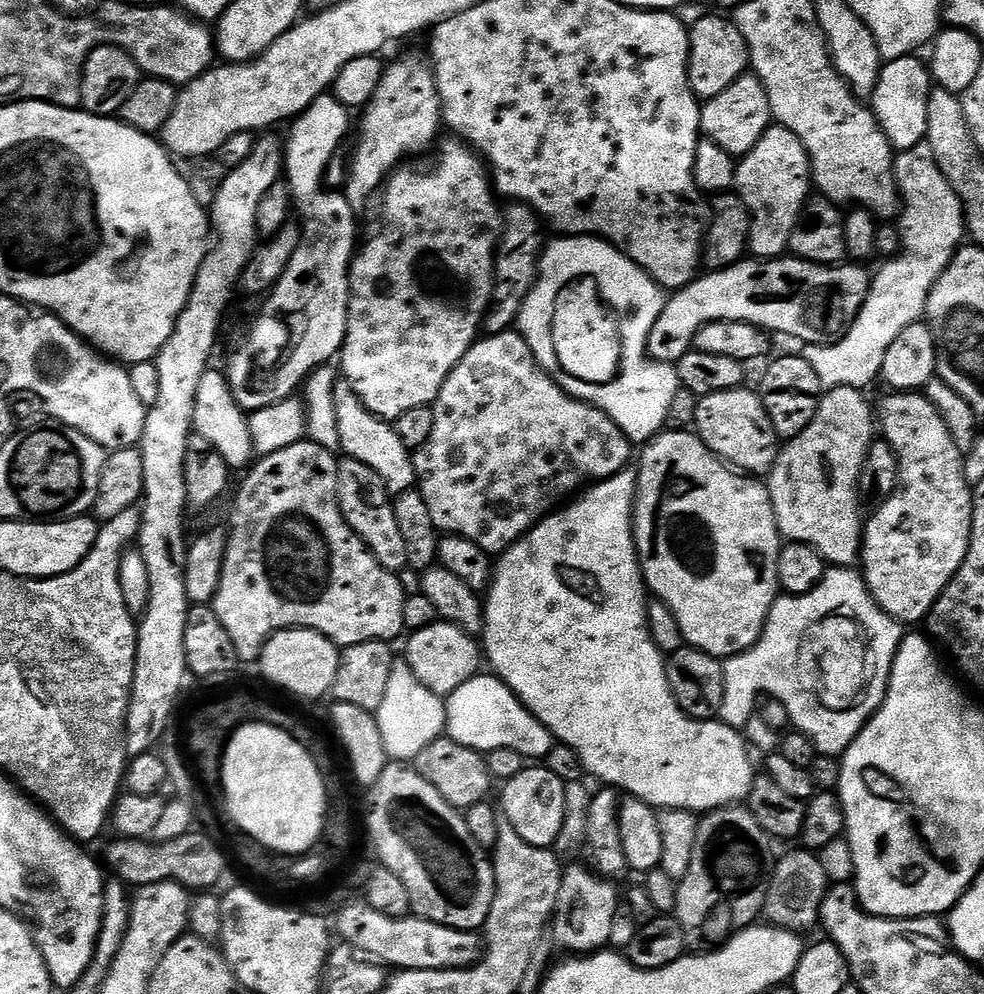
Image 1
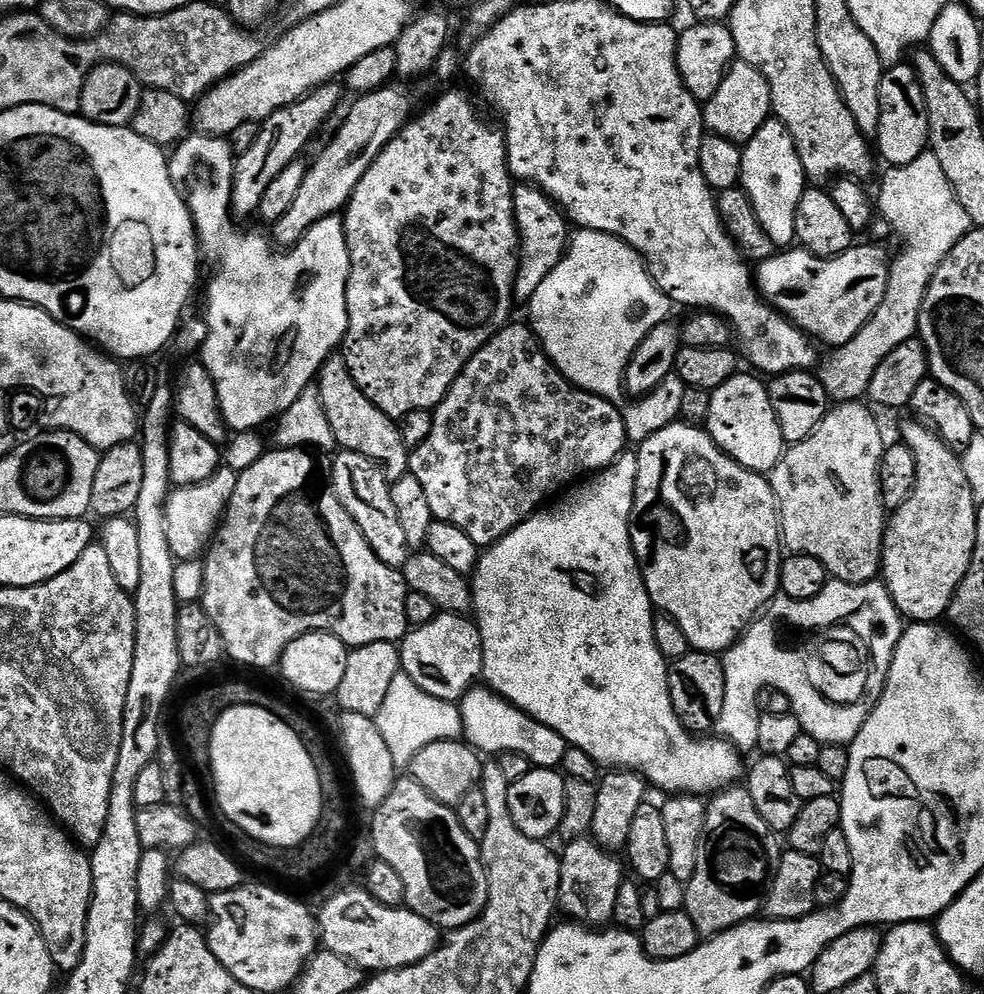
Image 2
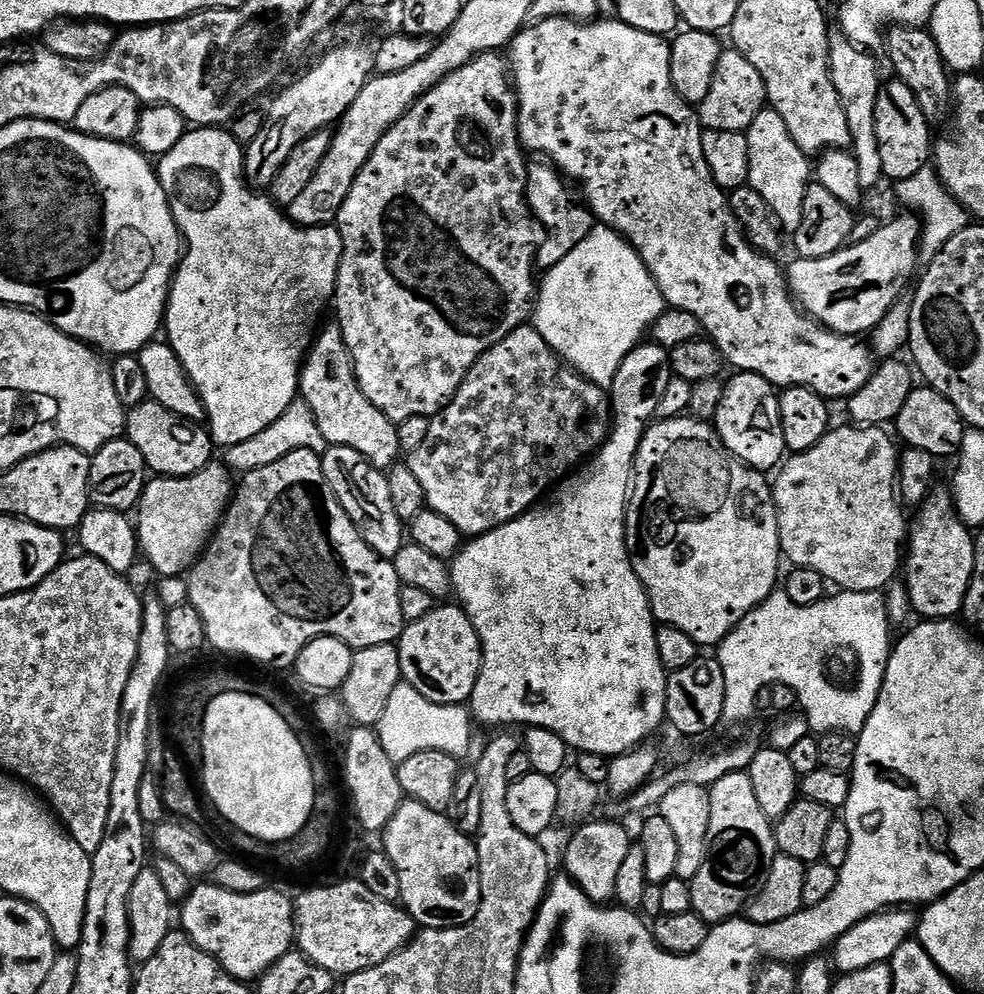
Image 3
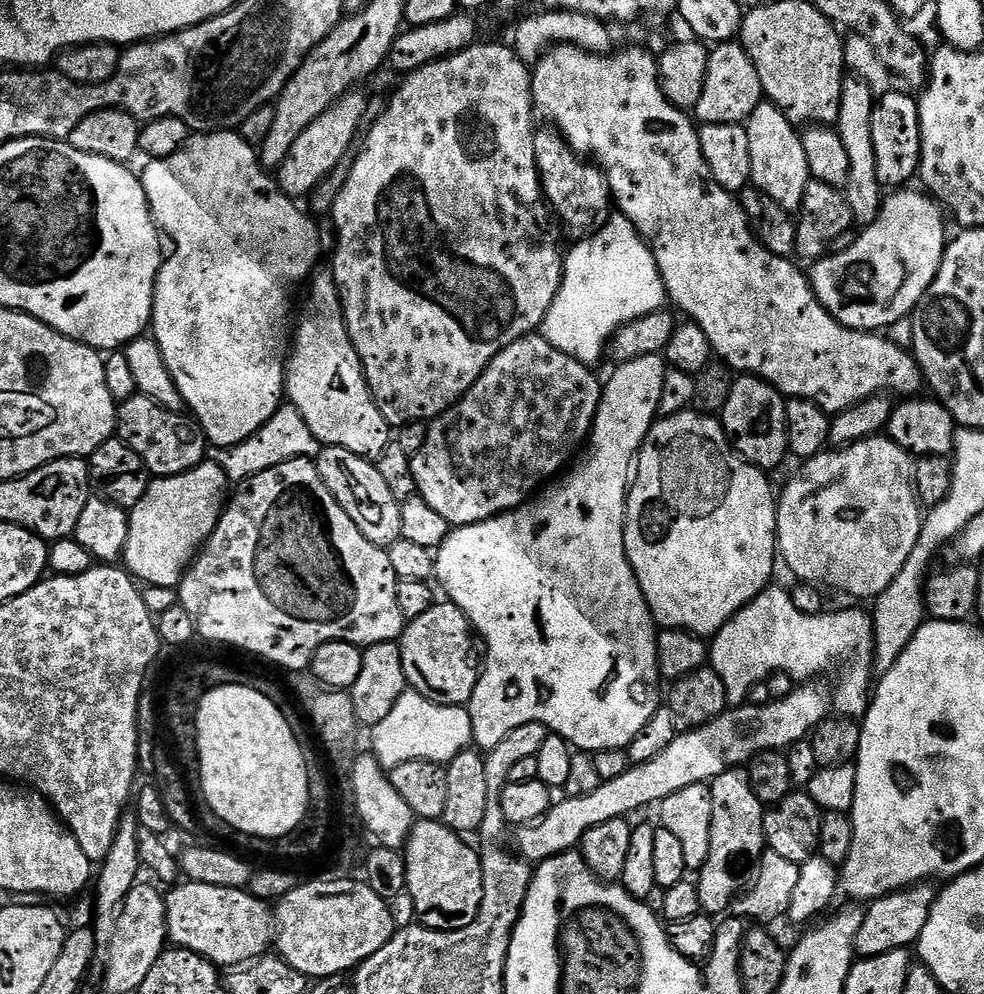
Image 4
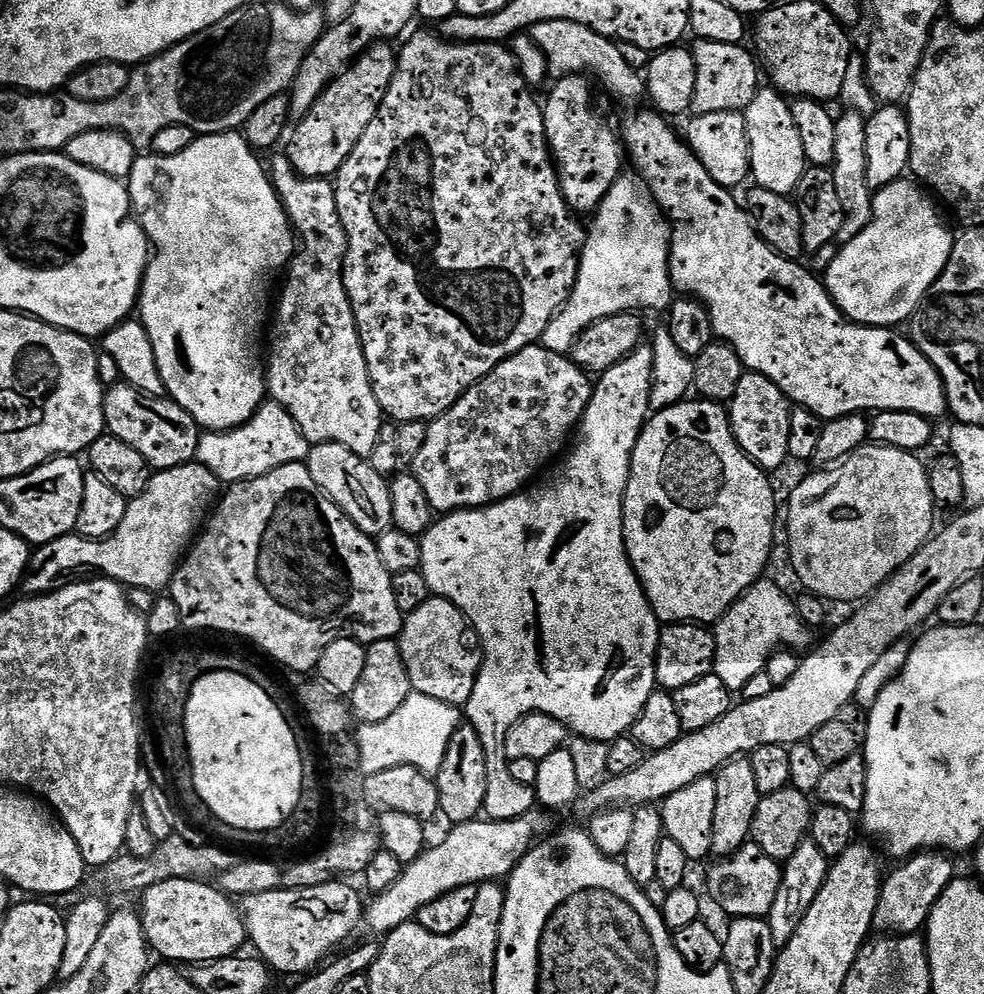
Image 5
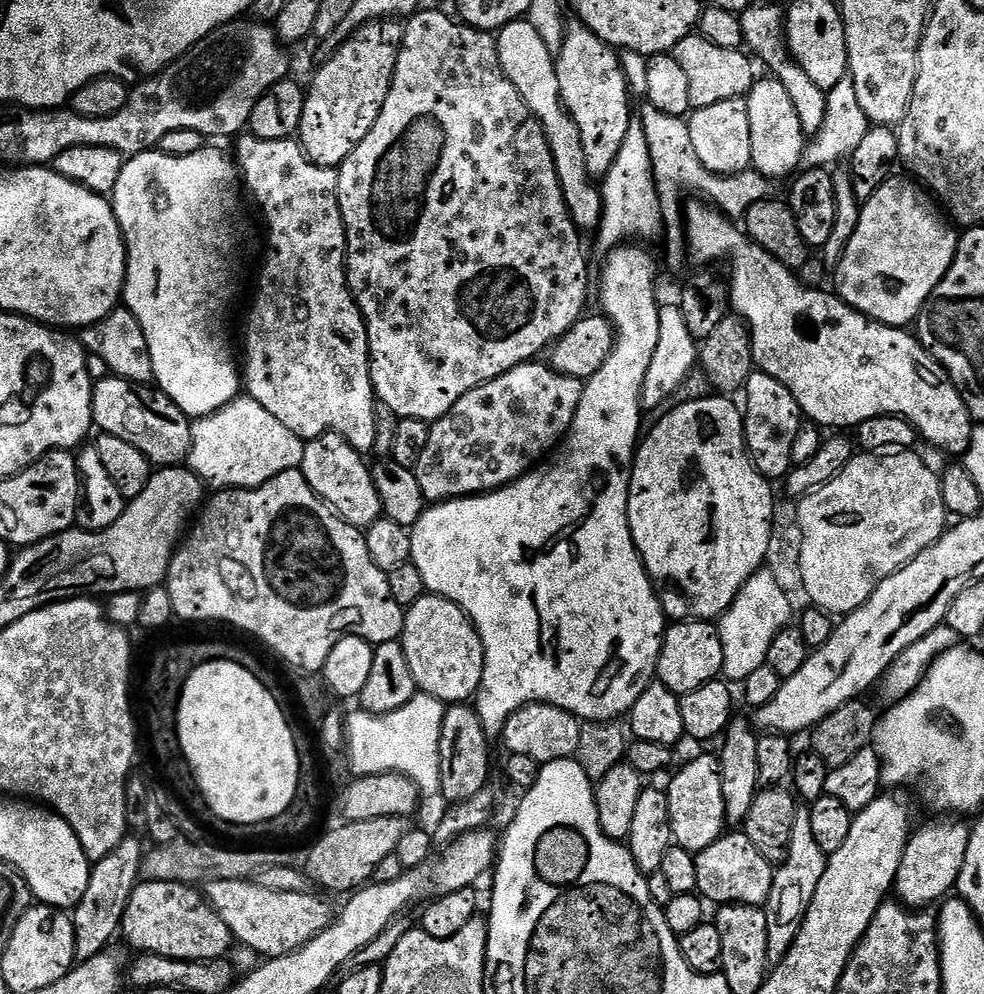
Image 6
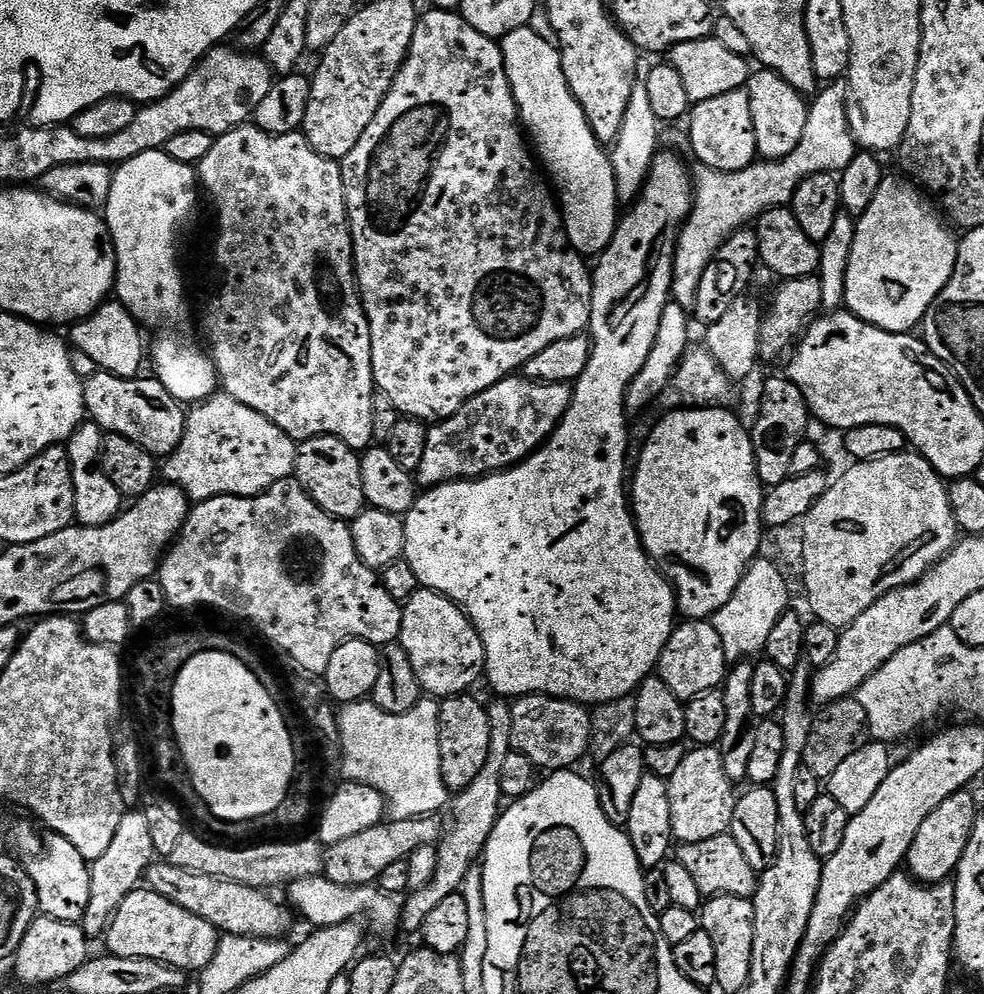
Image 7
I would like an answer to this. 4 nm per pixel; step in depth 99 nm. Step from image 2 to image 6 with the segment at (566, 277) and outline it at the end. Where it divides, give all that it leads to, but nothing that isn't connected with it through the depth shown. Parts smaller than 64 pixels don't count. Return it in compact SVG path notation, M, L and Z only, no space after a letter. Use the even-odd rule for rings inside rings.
M639 118L630 122L622 150L614 166L602 178L604 217L600 219L598 237L604 250L612 250L625 242L648 242L665 231L664 215L660 209L660 195L656 189L656 179L652 173L649 143ZM632 239L632 240L628 240Z

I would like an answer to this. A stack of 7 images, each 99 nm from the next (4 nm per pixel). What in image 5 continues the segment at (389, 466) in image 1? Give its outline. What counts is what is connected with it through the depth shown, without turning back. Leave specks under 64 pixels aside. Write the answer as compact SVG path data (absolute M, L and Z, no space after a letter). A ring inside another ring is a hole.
M284 154L273 158L270 175L288 220L292 223L298 247L292 263L286 269L288 281L280 292L280 309L276 312L276 341L272 344L272 357L269 355L266 360L267 391L275 403L291 414L309 445L341 444L362 458L371 457L374 446L378 446L380 427L386 420L378 406L378 398L374 398L356 319L344 285L344 256L348 253L348 239L338 214L333 181L299 176Z

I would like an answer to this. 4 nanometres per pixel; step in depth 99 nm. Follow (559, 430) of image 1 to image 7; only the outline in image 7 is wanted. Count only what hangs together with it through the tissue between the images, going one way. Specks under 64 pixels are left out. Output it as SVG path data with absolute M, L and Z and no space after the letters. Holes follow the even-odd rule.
M516 374L482 390L482 394L467 400L450 418L429 427L426 454L422 458L422 466L418 466L414 473L417 485L427 490L455 480L479 480L481 476L491 476L494 472L502 472L527 460L562 422L566 410L572 404L573 391L571 383L535 384L533 380L525 380Z

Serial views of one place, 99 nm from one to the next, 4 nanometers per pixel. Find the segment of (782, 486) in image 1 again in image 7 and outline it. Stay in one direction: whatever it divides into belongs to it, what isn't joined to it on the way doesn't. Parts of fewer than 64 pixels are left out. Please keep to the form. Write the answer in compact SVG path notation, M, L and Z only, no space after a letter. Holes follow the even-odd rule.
M905 450L877 460L862 460L851 465L840 477L833 479L828 485L828 489L820 495L818 502L808 511L802 523L805 528L805 580L804 591L813 607L813 614L816 620L826 622L830 626L841 630L853 624L862 613L870 610L874 602L878 602L886 594L894 590L904 588L907 584L912 584L916 580L921 580L923 576L935 566L943 556L947 556L958 543L958 529L956 519L952 513L952 507L948 501L948 490L945 481L932 469L932 464L925 460L923 456L912 450Z

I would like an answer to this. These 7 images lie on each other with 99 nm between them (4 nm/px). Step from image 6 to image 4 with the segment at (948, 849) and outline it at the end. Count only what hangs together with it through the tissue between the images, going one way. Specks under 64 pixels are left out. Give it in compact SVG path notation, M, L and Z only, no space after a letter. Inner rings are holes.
M921 882L871 901L867 905L868 913L866 911L863 913L857 928L854 939L855 955L867 958L915 945L926 926L926 918L930 918L930 910L934 906L937 895L938 888L935 883Z

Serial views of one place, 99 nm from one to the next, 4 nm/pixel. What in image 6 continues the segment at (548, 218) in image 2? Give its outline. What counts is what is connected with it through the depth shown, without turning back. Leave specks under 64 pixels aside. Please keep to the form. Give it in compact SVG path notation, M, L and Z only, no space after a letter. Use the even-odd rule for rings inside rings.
M572 22L564 33L564 45L556 60L556 73L560 101L578 128L589 177L603 178L610 166L614 166L618 150L622 150L626 130L630 130L630 122L634 119L634 108L632 112L628 105L630 89L621 53L602 42L602 38L595 36L585 24Z

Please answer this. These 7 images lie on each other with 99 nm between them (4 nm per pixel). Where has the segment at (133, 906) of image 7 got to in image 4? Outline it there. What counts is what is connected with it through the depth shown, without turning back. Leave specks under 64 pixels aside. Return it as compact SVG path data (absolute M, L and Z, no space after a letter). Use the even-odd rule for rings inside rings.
M180 882L167 889L164 902L167 939L177 948L205 956L221 969L227 970L235 964L263 956L273 943L269 907L244 888Z

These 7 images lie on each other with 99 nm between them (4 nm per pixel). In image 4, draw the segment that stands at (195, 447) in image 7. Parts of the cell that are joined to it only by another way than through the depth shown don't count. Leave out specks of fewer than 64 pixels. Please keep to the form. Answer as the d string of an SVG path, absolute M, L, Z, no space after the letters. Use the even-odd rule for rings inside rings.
M285 403L270 418L270 422L263 424L254 435L229 448L216 448L214 454L211 453L210 460L222 466L229 481L239 482L294 458L315 458L319 456L321 447L320 440L310 434L310 426L306 426L302 414L298 414L293 404Z

